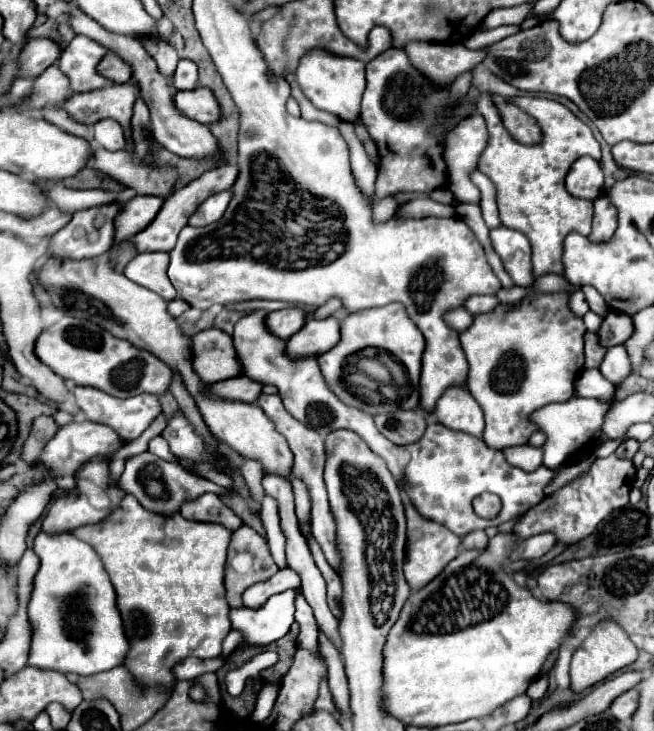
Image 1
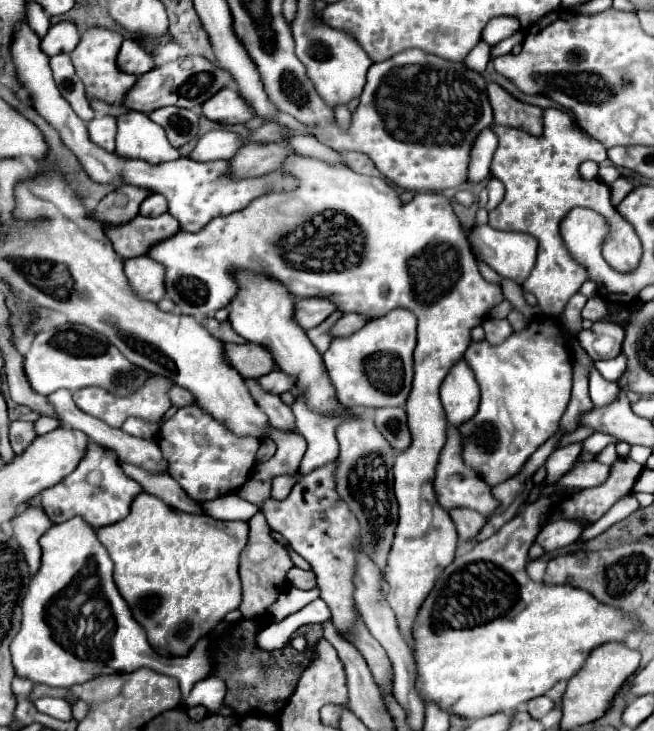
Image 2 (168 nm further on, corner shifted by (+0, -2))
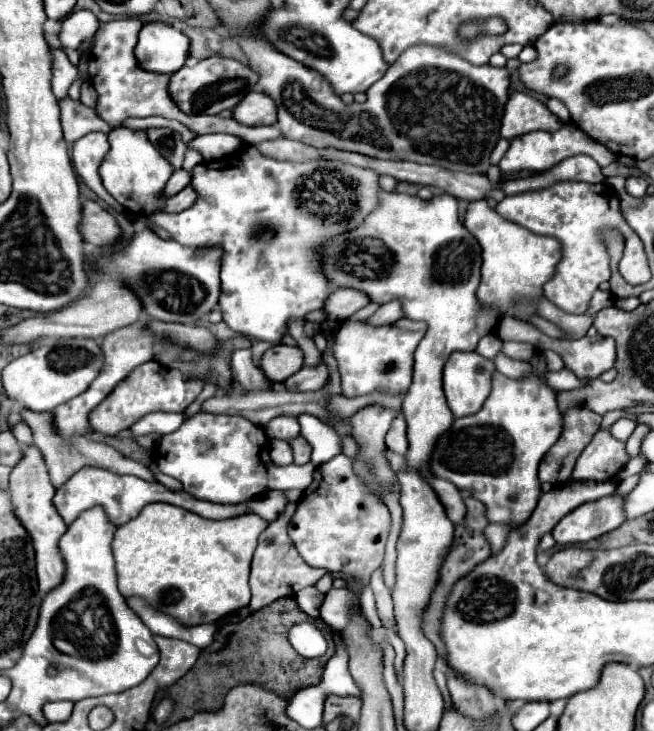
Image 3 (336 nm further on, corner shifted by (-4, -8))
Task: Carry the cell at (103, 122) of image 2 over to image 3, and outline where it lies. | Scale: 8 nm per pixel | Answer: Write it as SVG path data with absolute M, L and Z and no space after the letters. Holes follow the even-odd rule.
M87 133L85 137L81 137L79 141L73 143L71 161L73 161L75 173L81 177L81 181L93 193L97 193L105 203L109 203L111 207L117 209L117 203L107 197L107 191L101 185L101 177L99 177L99 165L101 165L101 159L107 155L107 151L109 151L109 141L107 141L105 133Z

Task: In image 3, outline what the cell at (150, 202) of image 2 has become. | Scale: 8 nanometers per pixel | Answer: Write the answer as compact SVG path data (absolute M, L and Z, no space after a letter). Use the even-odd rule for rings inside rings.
M189 185L189 187L185 187L183 191L179 191L177 195L173 195L171 199L167 199L163 211L167 211L167 213L179 213L179 211L191 207L195 201L197 201L197 193L195 193L193 187Z

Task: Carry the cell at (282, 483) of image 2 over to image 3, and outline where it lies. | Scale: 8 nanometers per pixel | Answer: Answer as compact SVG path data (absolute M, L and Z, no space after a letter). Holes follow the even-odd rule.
M197 413L187 419L175 433L161 439L155 449L159 469L181 481L183 489L197 499L213 503L243 503L251 501L271 489L301 489L305 491L313 481L315 465L279 467L269 457L269 439L265 431L241 415L213 415Z

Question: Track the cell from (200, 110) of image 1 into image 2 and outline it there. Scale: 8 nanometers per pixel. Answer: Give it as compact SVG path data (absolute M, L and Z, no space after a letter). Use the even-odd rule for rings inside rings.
M225 87L217 97L209 97L205 105L201 105L201 115L205 115L211 121L217 121L221 125L235 125L235 123L247 123L253 113L247 107L247 103L239 97L237 91Z

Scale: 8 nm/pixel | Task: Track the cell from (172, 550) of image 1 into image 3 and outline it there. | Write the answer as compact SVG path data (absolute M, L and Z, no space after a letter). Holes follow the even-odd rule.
M149 503L129 523L121 525L113 539L117 587L121 595L143 597L159 611L167 611L185 625L215 623L223 615L245 607L251 599L249 569L259 535L269 523L255 513L225 521L209 521L169 503Z

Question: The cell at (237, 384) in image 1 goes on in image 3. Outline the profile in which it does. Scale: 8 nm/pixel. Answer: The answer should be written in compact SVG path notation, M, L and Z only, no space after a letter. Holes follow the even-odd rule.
M321 359L317 367L303 367L293 377L289 377L285 381L285 387L289 391L317 391L327 383L327 379L329 379L329 369L327 363Z

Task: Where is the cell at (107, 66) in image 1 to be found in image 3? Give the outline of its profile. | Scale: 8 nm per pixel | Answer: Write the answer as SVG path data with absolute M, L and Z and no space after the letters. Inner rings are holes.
M145 23L145 27L139 33L135 55L141 67L147 71L175 73L191 57L189 37L169 23Z

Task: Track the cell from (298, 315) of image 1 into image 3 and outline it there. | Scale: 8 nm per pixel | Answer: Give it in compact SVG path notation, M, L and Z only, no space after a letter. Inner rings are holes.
M341 287L329 295L325 309L329 313L329 319L339 323L339 321L349 319L353 313L357 313L359 309L363 309L369 303L371 303L371 299L365 293L351 289L351 287Z

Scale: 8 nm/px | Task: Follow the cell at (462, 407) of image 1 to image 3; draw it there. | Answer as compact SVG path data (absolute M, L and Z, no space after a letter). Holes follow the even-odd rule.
M477 351L453 353L443 369L443 391L455 417L473 415L485 403L491 391L495 363L477 355Z

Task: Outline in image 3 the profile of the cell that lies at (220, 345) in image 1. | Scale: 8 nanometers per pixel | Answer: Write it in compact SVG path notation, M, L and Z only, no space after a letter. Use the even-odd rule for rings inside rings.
M277 345L265 351L261 359L261 369L271 381L285 381L303 367L303 351L299 347Z

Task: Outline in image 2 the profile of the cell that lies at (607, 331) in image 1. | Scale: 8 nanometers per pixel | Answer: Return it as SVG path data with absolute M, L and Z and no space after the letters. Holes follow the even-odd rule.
M597 321L591 329L583 329L577 335L581 347L593 357L593 361L613 359L621 353L621 345L625 339L625 329L613 321Z

